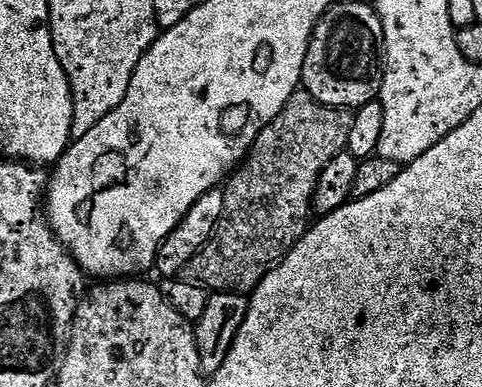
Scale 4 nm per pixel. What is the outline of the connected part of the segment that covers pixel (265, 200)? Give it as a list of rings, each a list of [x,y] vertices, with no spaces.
[[[298,89],[298,91],[288,100],[288,104],[284,104],[284,108],[278,115],[263,128],[260,132],[260,136],[256,136],[256,140],[250,146],[249,154],[246,155],[241,165],[229,175],[228,181],[224,186],[226,192],[226,195],[224,196],[224,216],[220,220],[220,224],[216,228],[212,240],[208,240],[208,244],[190,262],[188,267],[189,277],[193,279],[193,281],[199,282],[201,286],[205,286],[206,289],[211,292],[217,292],[219,294],[232,292],[233,294],[244,294],[247,296],[253,294],[255,288],[264,280],[264,276],[268,276],[270,270],[274,269],[279,262],[284,261],[288,256],[290,249],[305,236],[308,229],[308,223],[312,218],[314,193],[318,187],[320,172],[324,172],[324,168],[328,168],[328,164],[332,164],[332,160],[337,154],[343,153],[343,151],[346,150],[348,135],[352,133],[353,123],[354,115],[349,109],[336,106],[325,106],[324,104],[320,104],[320,100],[316,100],[311,96],[306,89]]]

